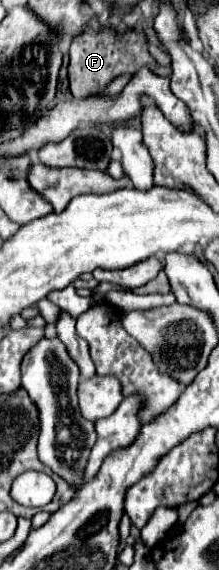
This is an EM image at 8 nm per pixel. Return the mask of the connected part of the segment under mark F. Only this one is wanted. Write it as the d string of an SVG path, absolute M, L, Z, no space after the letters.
M101 29L99 33L85 31L81 37L73 39L71 49L69 49L69 57L71 57L71 63L69 63L69 83L71 83L71 87L69 89L71 89L75 99L85 99L85 97L97 95L117 75L123 75L123 73L133 75L141 67L149 67L151 71L157 71L161 77L169 77L171 75L171 67L159 65L149 55L145 37L137 35L137 33L129 33L129 35L117 37L115 33L111 33L107 29Z

